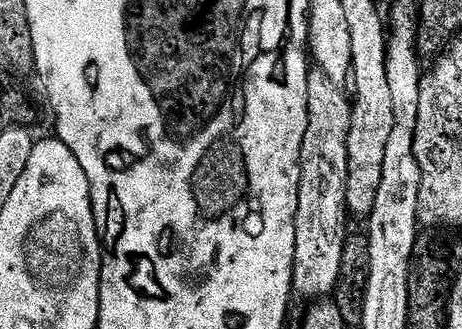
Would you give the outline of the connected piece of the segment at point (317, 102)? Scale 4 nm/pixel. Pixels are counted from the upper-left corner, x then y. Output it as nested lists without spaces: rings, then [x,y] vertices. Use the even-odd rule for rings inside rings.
[[[311,69],[307,72],[307,124],[305,141],[301,145],[301,185],[295,218],[295,260],[293,261],[294,294],[306,301],[318,301],[334,292],[341,273],[341,249],[349,234],[347,222],[347,134],[351,124],[352,100],[343,96],[344,88],[329,81],[323,71]]]

